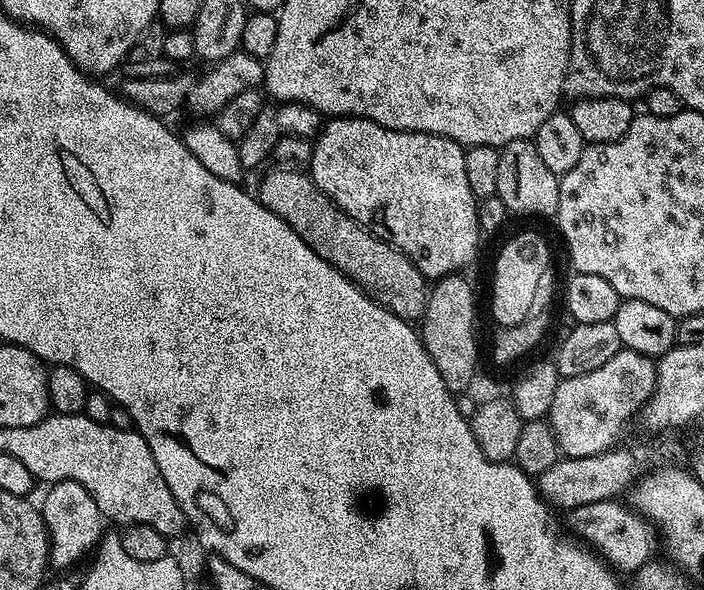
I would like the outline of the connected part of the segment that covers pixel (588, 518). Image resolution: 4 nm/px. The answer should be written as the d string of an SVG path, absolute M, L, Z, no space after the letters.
M619 499L603 500L571 509L567 513L567 527L593 552L603 556L617 573L635 574L643 564L653 559L652 551L656 544L658 548L658 532L647 516L641 516L627 503L620 503L624 502Z

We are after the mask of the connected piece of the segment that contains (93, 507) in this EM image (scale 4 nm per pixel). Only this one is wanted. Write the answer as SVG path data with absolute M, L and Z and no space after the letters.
M59 480L47 490L42 515L48 531L48 558L53 569L72 568L99 545L106 531L106 517L98 510L98 502L78 482Z

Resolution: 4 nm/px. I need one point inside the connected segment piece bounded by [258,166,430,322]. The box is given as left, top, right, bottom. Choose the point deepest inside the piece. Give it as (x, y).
(388, 277)

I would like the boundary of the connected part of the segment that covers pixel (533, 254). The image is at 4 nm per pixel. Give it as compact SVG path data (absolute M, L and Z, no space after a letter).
M520 232L501 246L496 256L496 269L492 272L492 316L497 325L521 324L537 307L536 291L551 260L552 252L547 242L536 232Z

